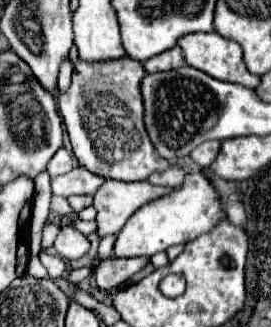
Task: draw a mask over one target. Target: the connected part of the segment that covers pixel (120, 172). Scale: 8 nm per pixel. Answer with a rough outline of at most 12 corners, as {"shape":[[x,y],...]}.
{"shape":[[129,57],[77,61],[59,113],[77,161],[145,181],[169,163]]}

